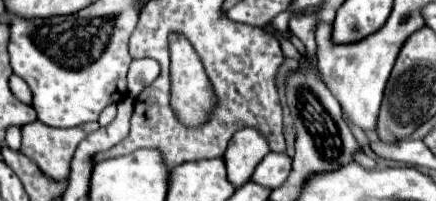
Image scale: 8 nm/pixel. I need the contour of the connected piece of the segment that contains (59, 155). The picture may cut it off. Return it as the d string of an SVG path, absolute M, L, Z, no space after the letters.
M39 121L27 123L21 127L23 143L19 151L29 159L35 159L35 163L53 179L67 179L77 145L97 129L99 123L83 123L71 129L47 127Z

